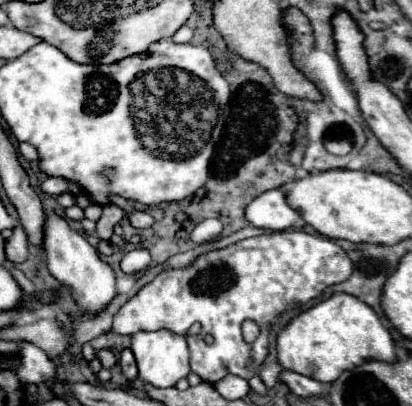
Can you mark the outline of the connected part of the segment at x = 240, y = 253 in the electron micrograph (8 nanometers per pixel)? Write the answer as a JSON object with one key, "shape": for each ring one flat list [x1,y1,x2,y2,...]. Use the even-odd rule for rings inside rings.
{"shape":[[277,231,277,233,265,233,265,235,259,235,259,237,251,237,251,239,243,239,243,241,239,241,239,243,233,243,233,245,229,245,229,247,225,247,225,249,215,249,215,251,203,253,203,255,199,255,199,257,193,261,193,265,189,265,189,267,163,269,151,283,147,283,133,299,129,299,129,301,117,311,117,315,115,315,115,319,113,319,113,329,111,329,111,331,113,331,113,333,119,333,119,335,135,335,135,333,139,333,139,331,159,331,159,329,167,329,167,331,177,333,177,335,183,335,183,337,187,339,189,353,191,353,191,371,197,373,197,375,199,375,201,379,205,379,207,383,217,383,219,379,223,379,223,377,229,375,229,373,231,373,231,375,237,375,237,377,243,377,243,379,251,379,251,377,259,375,259,369,263,367,263,363,265,363,265,359,267,359,267,355,269,355,269,331,271,331,271,327,281,319,281,315,287,313,287,311,293,311,295,307,299,307,299,305,303,305,303,303,313,301,313,299,319,297,327,287,337,285,337,283,343,283,343,281,347,281,349,277,351,277,351,259,349,259,349,255,347,255,335,241,331,241,331,239,323,237,323,235,311,235,311,233,305,233,305,231],[245,319,253,319,253,321,261,327,261,333,259,333,259,337,257,337,253,343,245,343,245,341,243,341,241,323,243,323],[193,323,199,323,199,325,201,325,201,331,199,331,199,335,195,335,195,337,187,337,187,331,191,329],[207,335,213,337,213,345,207,345,207,343,205,343,205,337,207,337]]}

